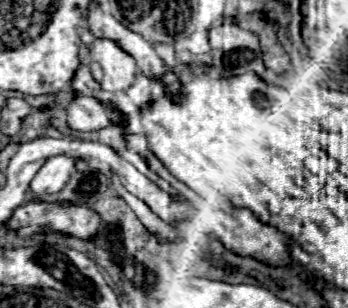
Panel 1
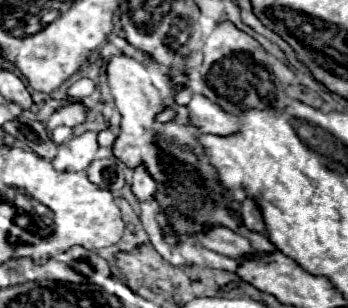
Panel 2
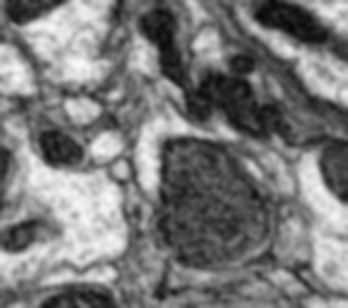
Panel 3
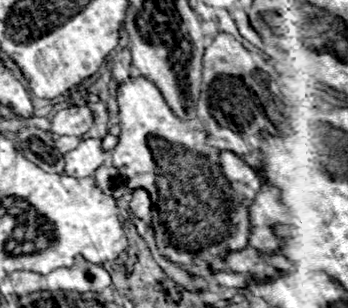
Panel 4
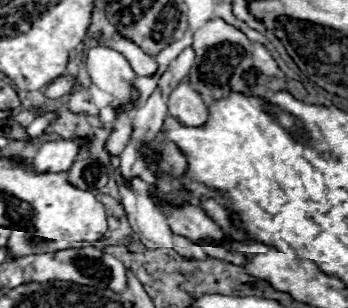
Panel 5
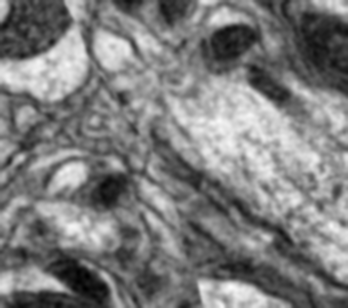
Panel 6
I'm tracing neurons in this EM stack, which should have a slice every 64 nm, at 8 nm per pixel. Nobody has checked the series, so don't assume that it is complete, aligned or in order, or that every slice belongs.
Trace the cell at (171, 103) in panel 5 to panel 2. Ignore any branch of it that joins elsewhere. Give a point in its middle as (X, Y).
(202, 113)

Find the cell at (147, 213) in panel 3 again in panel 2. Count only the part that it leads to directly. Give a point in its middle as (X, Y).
(144, 186)

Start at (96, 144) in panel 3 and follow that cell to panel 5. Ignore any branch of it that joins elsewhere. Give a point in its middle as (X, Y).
(56, 157)

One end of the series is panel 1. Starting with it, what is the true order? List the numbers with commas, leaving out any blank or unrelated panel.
1, 6, 5, 2, 4, 3

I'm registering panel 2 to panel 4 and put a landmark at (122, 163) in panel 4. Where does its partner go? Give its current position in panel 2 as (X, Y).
(120, 154)

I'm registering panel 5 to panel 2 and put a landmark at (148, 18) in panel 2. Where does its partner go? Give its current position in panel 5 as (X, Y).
(134, 17)

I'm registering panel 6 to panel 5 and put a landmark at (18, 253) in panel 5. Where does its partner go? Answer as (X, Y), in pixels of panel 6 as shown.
(11, 267)

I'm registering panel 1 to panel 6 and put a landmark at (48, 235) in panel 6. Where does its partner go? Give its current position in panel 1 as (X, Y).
(36, 227)

